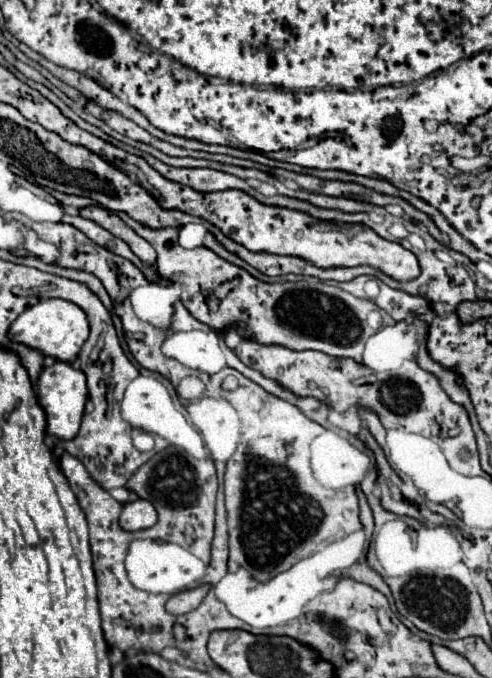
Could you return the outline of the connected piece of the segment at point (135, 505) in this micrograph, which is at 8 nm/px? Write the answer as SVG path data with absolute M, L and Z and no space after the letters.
M137 498L135 502L127 502L119 518L121 528L129 532L151 528L155 522L157 522L155 506L149 500L141 500L141 498Z

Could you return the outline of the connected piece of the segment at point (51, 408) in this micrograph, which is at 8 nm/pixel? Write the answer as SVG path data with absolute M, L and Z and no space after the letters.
M55 360L39 376L37 398L39 398L39 404L43 406L43 410L47 414L47 432L57 436L57 438L63 438L63 440L75 438L77 432L79 432L81 418L83 418L83 408L85 408L85 402L87 402L85 374L77 368L73 368L69 362Z

